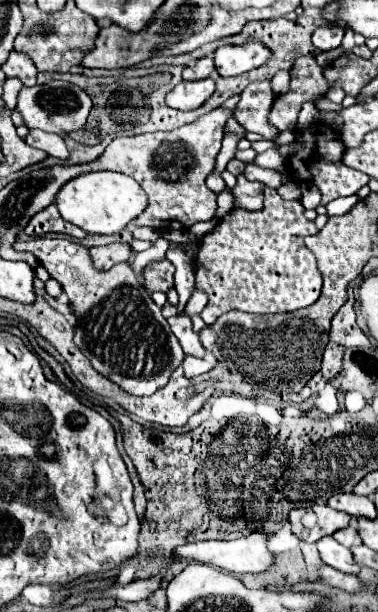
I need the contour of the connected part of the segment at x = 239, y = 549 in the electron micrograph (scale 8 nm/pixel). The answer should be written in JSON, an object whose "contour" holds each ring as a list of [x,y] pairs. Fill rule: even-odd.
{"contour":[[[254,531],[246,537],[234,539],[234,541],[198,541],[198,543],[186,543],[174,551],[176,559],[190,559],[190,561],[200,561],[208,565],[216,565],[224,571],[230,571],[234,575],[238,573],[264,573],[274,565],[274,557],[268,549],[268,539],[270,535],[262,531]]]}

